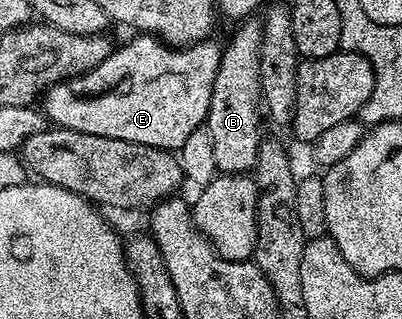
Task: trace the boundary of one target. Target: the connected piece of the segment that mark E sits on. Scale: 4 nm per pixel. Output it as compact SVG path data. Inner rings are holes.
M137 34L134 37L122 48L114 47L109 57L89 72L70 76L68 80L53 85L44 93L43 111L59 128L79 130L83 134L99 134L103 138L119 138L123 142L135 142L143 146L180 150L191 132L208 121L222 45L217 45L216 39L210 38L187 48L174 48L152 34Z

